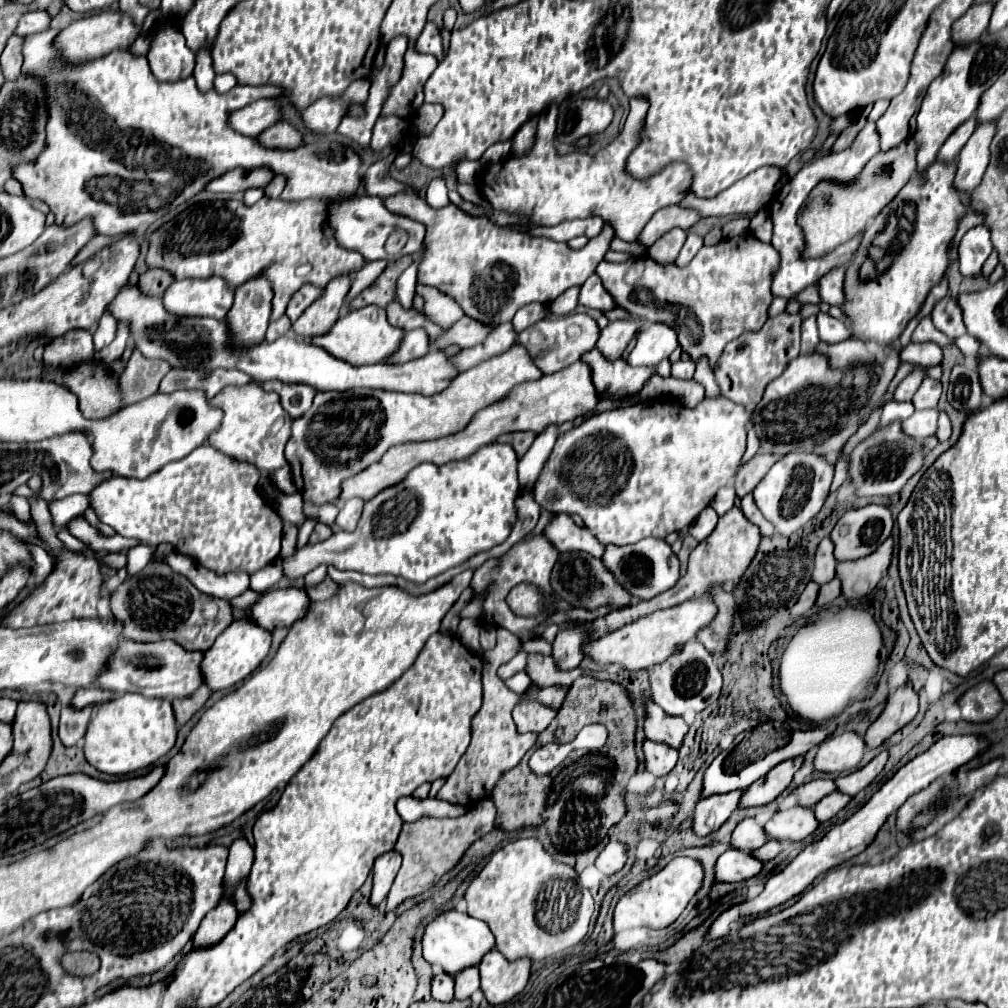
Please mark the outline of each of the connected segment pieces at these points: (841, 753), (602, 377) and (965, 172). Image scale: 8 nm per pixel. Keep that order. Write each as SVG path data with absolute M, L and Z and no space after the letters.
M842 732L828 738L814 758L814 770L818 772L848 772L858 766L866 752L864 738L854 732Z
M592 350L582 360L592 368L594 386L600 392L600 396L608 396L608 398L622 398L622 396L636 394L656 374L656 368L648 368L648 366L634 368L628 366L626 360L610 362L598 350Z
M996 122L980 124L966 142L966 146L962 148L962 152L958 154L958 172L954 178L958 190L972 192L980 184L990 160L988 146L994 134L996 134Z

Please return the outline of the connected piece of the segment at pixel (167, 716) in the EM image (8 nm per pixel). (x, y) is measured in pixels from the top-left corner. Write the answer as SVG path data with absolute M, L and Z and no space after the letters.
M124 694L102 704L90 718L84 736L84 756L98 772L124 776L148 768L168 754L176 742L174 710L168 700L146 698L140 694Z

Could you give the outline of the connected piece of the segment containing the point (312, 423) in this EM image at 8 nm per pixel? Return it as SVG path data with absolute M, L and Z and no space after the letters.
M514 344L506 352L460 372L442 394L434 394L430 398L422 394L372 390L370 396L348 398L342 394L340 400L338 392L316 392L310 410L292 422L292 438L286 444L286 460L292 470L294 484L298 492L314 504L336 504L340 482L366 470L372 462L378 462L390 446L438 440L456 434L468 426L478 410L504 400L516 384L538 378L540 370L528 350L522 344Z

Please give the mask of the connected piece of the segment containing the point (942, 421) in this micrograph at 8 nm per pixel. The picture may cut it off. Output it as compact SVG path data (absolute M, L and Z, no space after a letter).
M940 410L940 418L938 418L938 432L936 432L936 436L938 436L938 440L940 440L940 442L944 442L944 440L948 440L948 438L950 438L950 434L952 434L950 420L948 420L946 412L942 412L942 410Z

